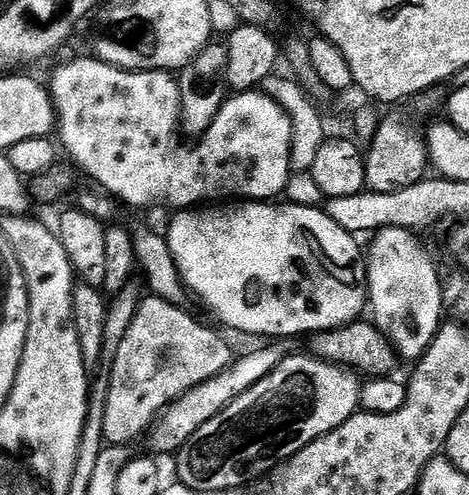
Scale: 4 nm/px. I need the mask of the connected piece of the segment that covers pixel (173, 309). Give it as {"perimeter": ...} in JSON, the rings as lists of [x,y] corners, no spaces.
{"perimeter":[[[147,297],[142,300],[137,309],[137,313],[133,317],[133,325],[129,325],[129,333],[125,333],[125,337],[121,341],[121,345],[117,349],[117,357],[111,366],[111,380],[109,381],[109,397],[105,405],[105,425],[103,426],[103,437],[108,444],[111,445],[131,445],[131,442],[138,437],[139,434],[150,432],[153,424],[158,420],[160,414],[170,408],[175,402],[174,399],[182,400],[188,391],[192,391],[194,387],[201,385],[217,377],[222,371],[226,370],[233,362],[233,354],[231,355],[231,347],[214,331],[211,327],[206,327],[203,323],[198,323],[193,316],[187,311],[182,311],[182,306],[174,303],[166,303],[163,299]]]}

